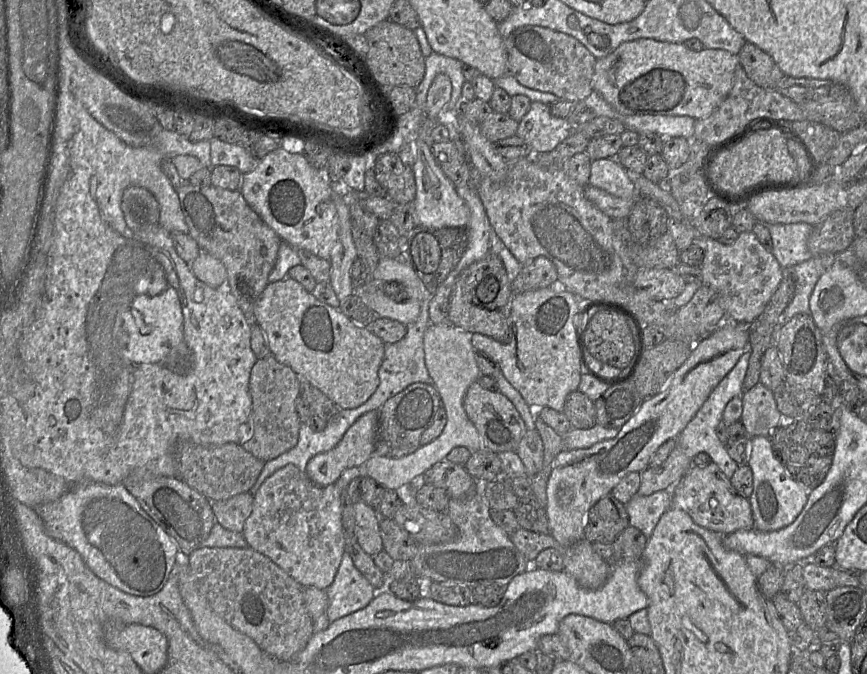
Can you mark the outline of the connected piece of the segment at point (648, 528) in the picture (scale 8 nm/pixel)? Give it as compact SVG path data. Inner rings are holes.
M659 490L648 496L637 493L625 504L629 524L638 528L647 539L653 533L661 516L672 506L671 492Z

